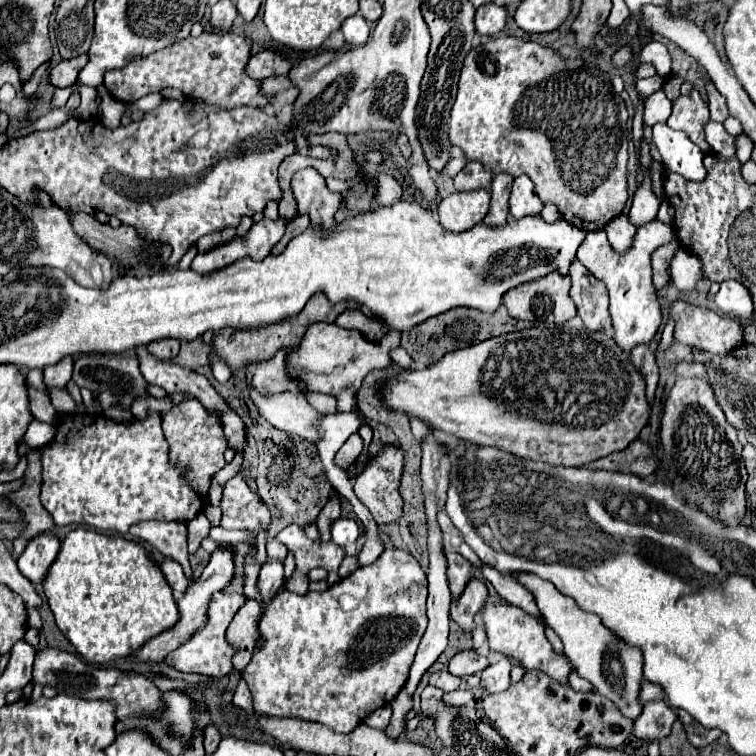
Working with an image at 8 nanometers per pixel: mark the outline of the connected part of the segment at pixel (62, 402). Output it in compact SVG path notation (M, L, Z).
M49 388L49 398L58 413L73 414L76 403L66 389Z

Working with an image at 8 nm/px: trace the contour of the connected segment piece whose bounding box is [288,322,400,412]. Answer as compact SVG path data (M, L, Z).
M310 324L306 336L298 348L288 356L288 374L306 382L310 392L334 394L338 398L338 410L348 412L354 408L354 390L348 390L352 384L356 390L370 370L388 368L394 364L390 352L400 346L400 332L390 330L380 342L370 342L360 330L346 330L338 324Z

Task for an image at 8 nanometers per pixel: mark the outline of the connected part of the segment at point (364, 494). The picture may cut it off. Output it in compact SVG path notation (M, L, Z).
M384 444L382 452L366 464L362 474L354 480L354 492L362 500L362 504L370 510L374 520L378 524L388 524L396 522L402 516L402 496L400 496L400 482L402 482L402 472L404 472L404 450L394 444Z

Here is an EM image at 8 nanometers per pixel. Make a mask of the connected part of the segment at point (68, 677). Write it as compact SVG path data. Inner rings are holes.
M42 648L32 668L34 682L40 686L52 686L58 694L78 696L82 700L110 700L116 704L116 716L132 716L142 708L154 708L158 704L158 688L138 672L122 672L116 668L96 668L82 662L78 656L62 652L60 648Z

